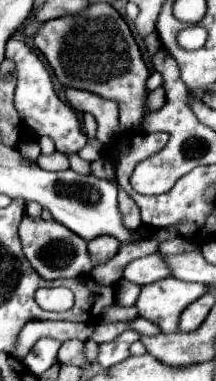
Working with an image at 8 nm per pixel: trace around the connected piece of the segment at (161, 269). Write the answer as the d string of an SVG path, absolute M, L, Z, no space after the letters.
M158 253L134 259L124 269L124 279L132 281L136 285L148 285L148 283L160 281L160 279L166 279L170 275L172 275L172 271L170 271L168 263Z

